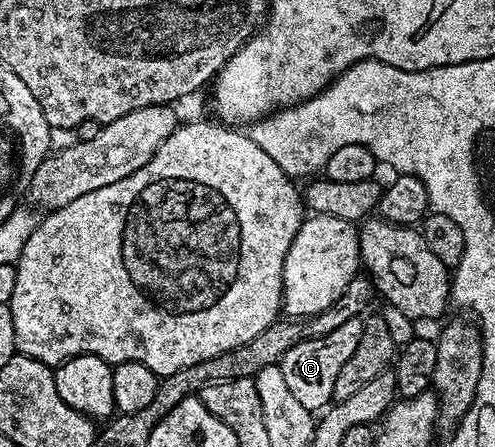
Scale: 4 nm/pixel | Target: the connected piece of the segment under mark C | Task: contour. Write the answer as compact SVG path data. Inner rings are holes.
M360 318L346 320L346 324L334 328L334 332L329 332L326 336L302 340L294 344L290 352L281 356L278 365L282 368L286 385L305 408L320 412L332 402L334 379L338 377L338 371L344 367L346 360L350 360L354 348L358 348L358 340L362 340L363 327L364 323Z

